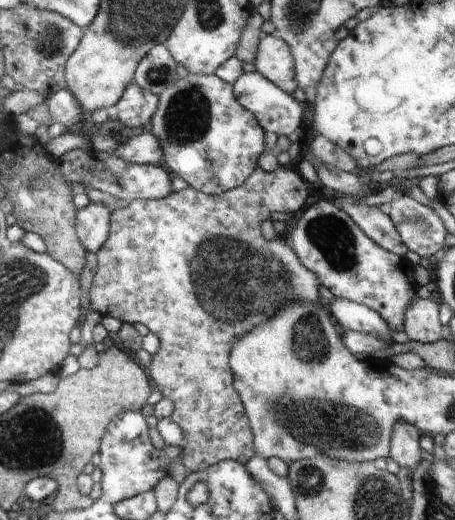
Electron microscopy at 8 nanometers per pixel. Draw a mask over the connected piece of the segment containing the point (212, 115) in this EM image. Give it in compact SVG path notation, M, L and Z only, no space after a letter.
M189 71L186 77L179 77L172 87L168 86L159 97L158 109L148 129L159 139L163 151L162 165L193 188L210 195L224 194L242 186L255 171L260 154L266 152L266 132L260 127L259 120L240 105L233 84L214 74Z

